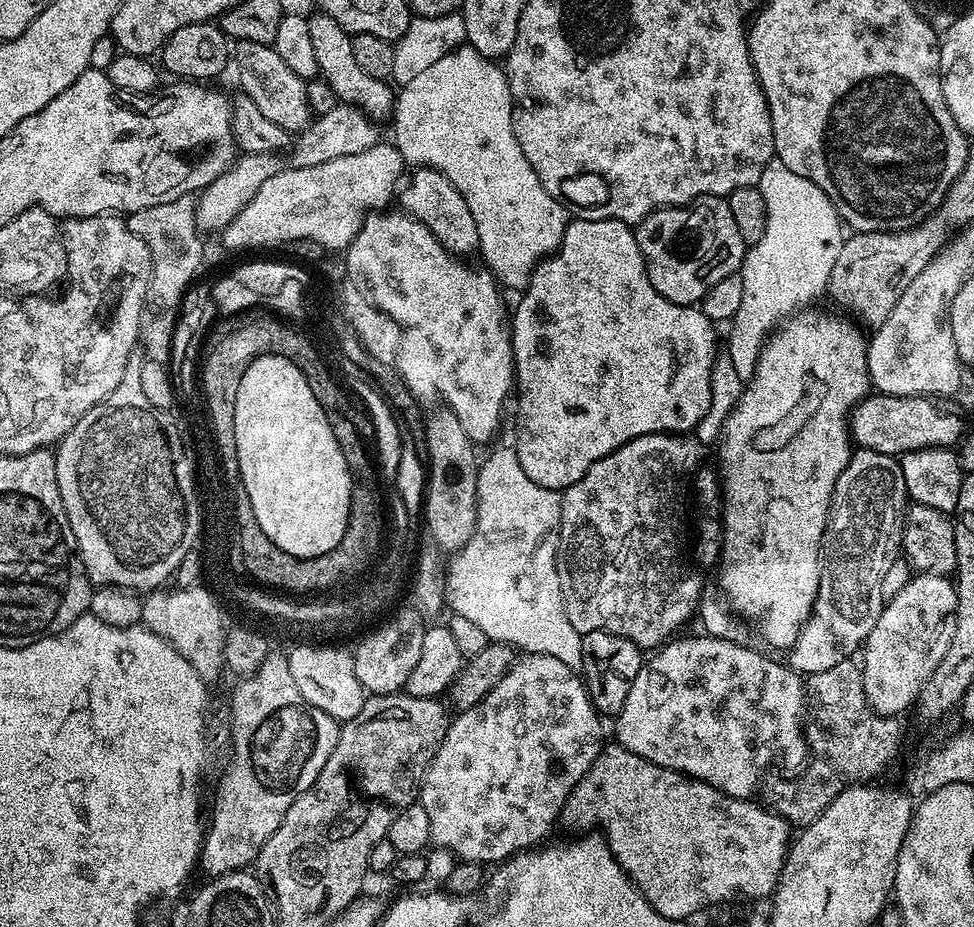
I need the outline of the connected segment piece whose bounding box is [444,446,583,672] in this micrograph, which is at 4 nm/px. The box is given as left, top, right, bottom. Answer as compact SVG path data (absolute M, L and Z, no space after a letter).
M508 446L494 451L479 465L476 512L471 538L447 565L444 598L447 609L451 609L453 615L475 623L485 631L491 643L508 644L526 654L550 654L572 671L580 671L583 633L574 630L570 618L566 617L556 570L560 549L561 493L532 482L518 462L515 447Z

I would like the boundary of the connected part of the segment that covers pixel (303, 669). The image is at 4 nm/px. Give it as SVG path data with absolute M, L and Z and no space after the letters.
M300 644L297 648L287 649L286 655L298 691L310 706L330 714L330 718L338 722L353 720L358 710L362 710L366 691L359 684L354 672L355 658L348 648L315 648L312 644Z

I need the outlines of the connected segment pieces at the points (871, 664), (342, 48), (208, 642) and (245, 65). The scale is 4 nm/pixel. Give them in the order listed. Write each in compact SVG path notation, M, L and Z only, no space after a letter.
M921 572L913 575L902 590L887 597L874 630L862 645L862 686L866 702L879 716L899 717L900 712L917 703L922 686L950 650L955 621L956 585L947 576Z
M323 14L308 16L310 26L310 47L314 50L314 59L318 61L320 76L332 89L337 101L342 104L353 104L368 113L377 122L387 121L396 107L396 92L388 80L370 78L354 59L352 36L338 24L334 18Z
M199 584L188 588L177 587L172 592L151 591L142 601L141 621L145 627L172 644L198 670L205 682L213 682L219 678L224 665L226 623L217 600L204 587Z
M249 40L239 41L234 48L234 68L240 75L240 89L243 95L258 106L258 111L270 118L274 126L282 126L290 134L299 134L308 127L313 119L312 107L308 105L308 84L278 54L272 49L271 44L262 42L250 42Z

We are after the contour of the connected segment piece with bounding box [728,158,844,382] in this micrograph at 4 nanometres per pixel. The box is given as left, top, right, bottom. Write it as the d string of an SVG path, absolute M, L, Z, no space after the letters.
M773 158L762 170L762 178L758 185L760 197L764 203L766 222L764 233L758 242L751 245L744 253L744 262L740 265L742 278L742 303L738 305L738 314L730 322L732 328L728 332L728 360L736 371L740 382L746 382L754 374L756 360L769 336L788 319L789 316L807 309L815 296L823 297L828 287L830 270L834 270L834 261L838 258L838 250L844 245L840 225L840 215L830 202L830 198L815 184L802 174L794 174L780 160Z

